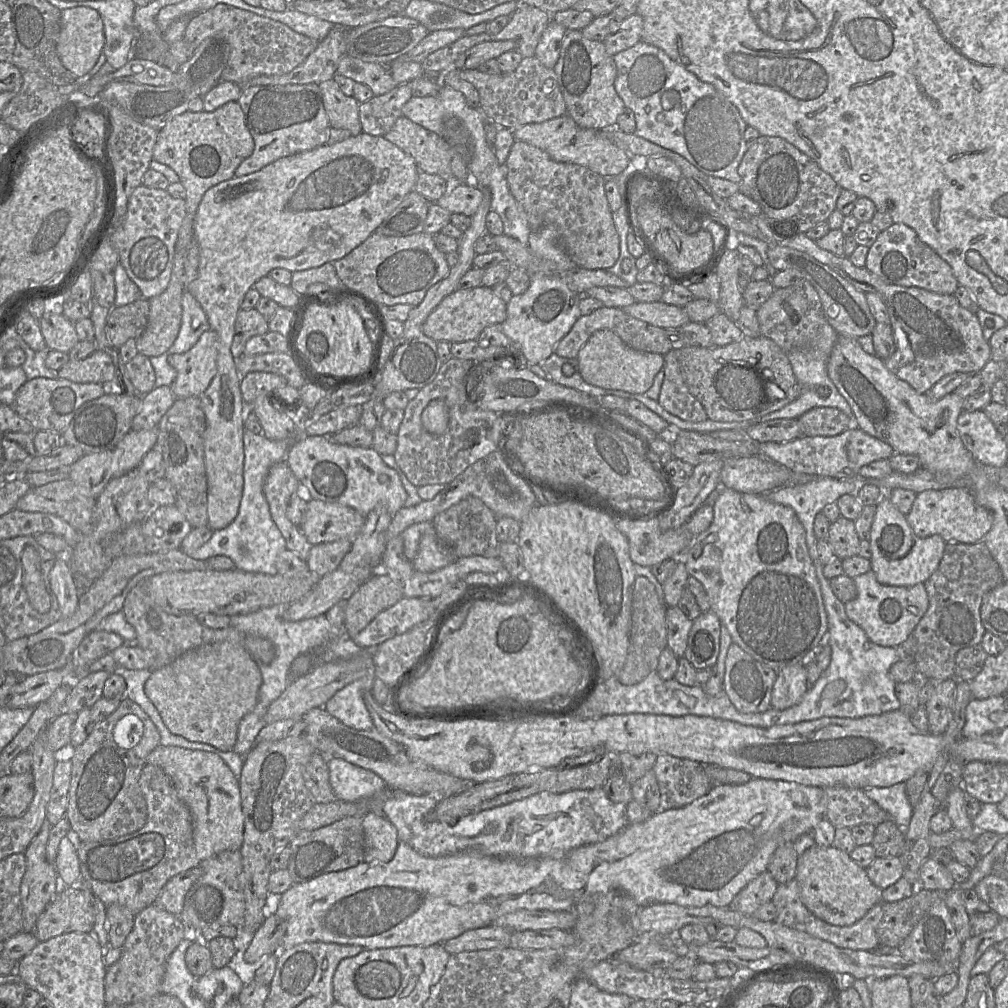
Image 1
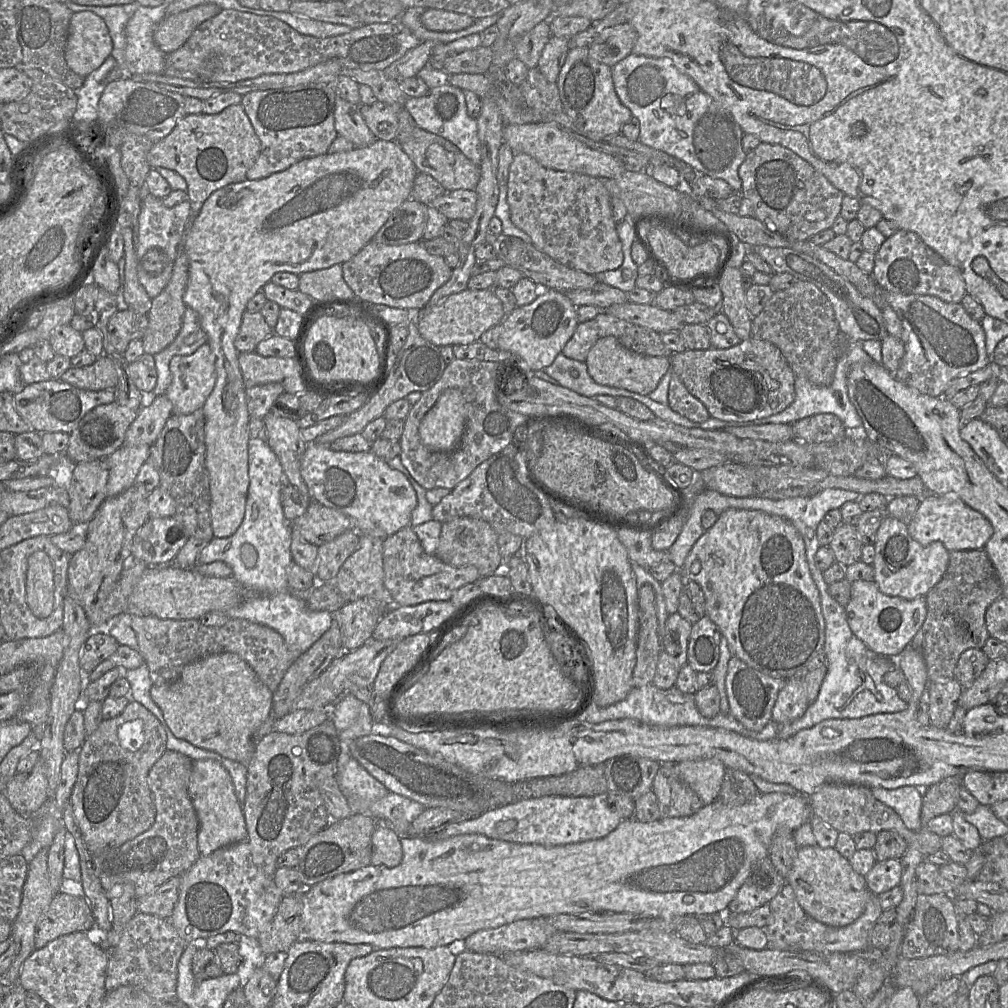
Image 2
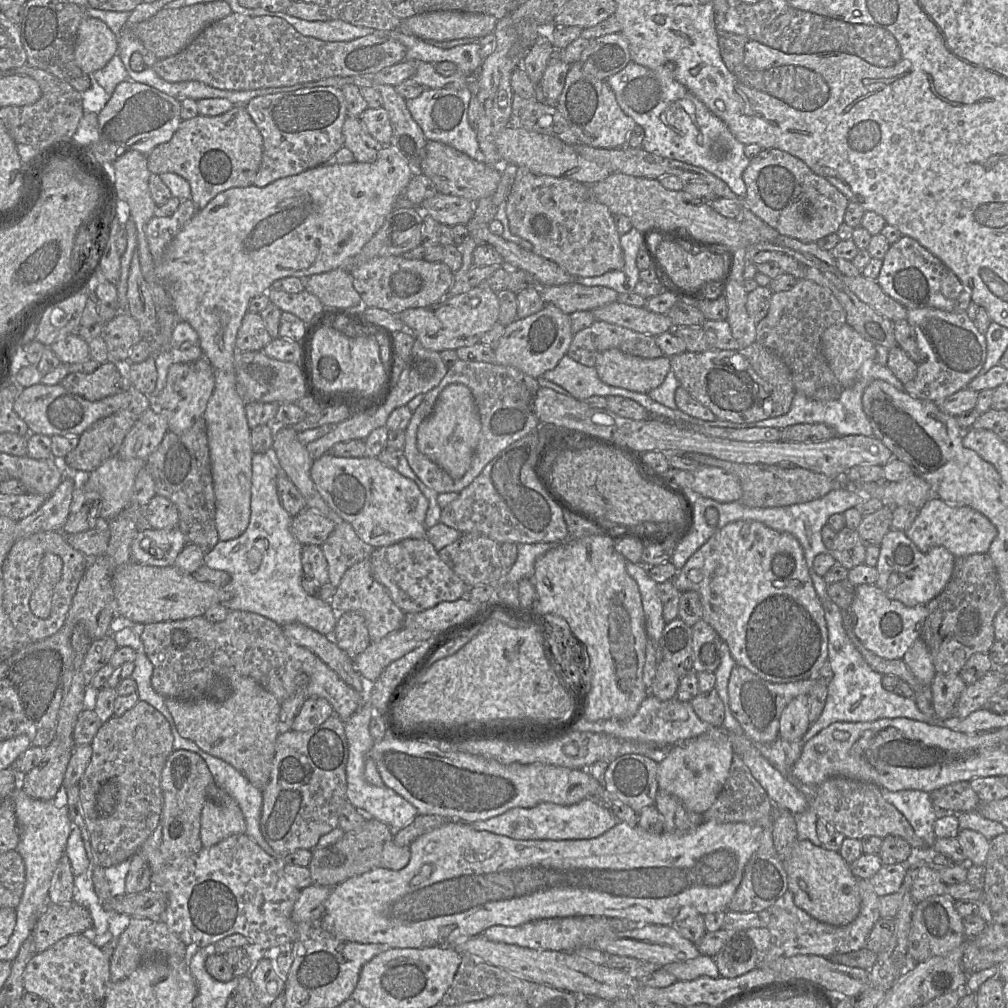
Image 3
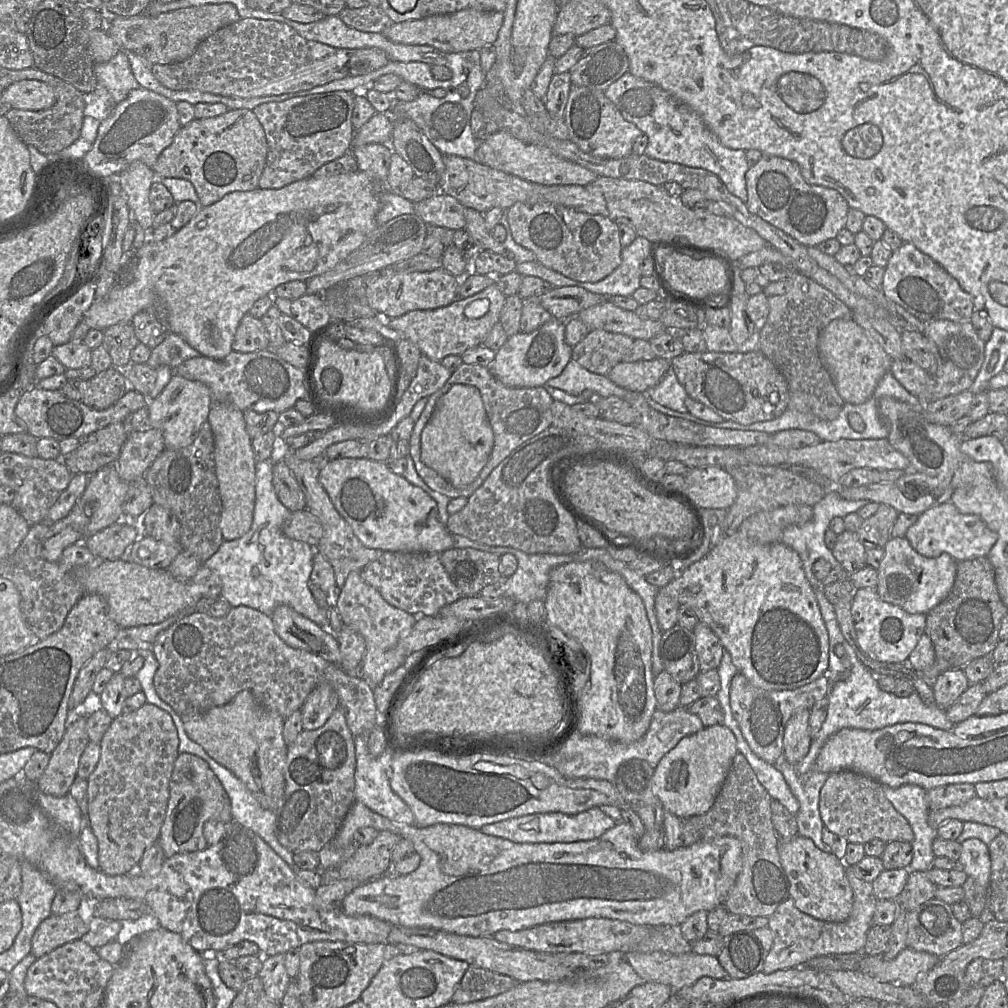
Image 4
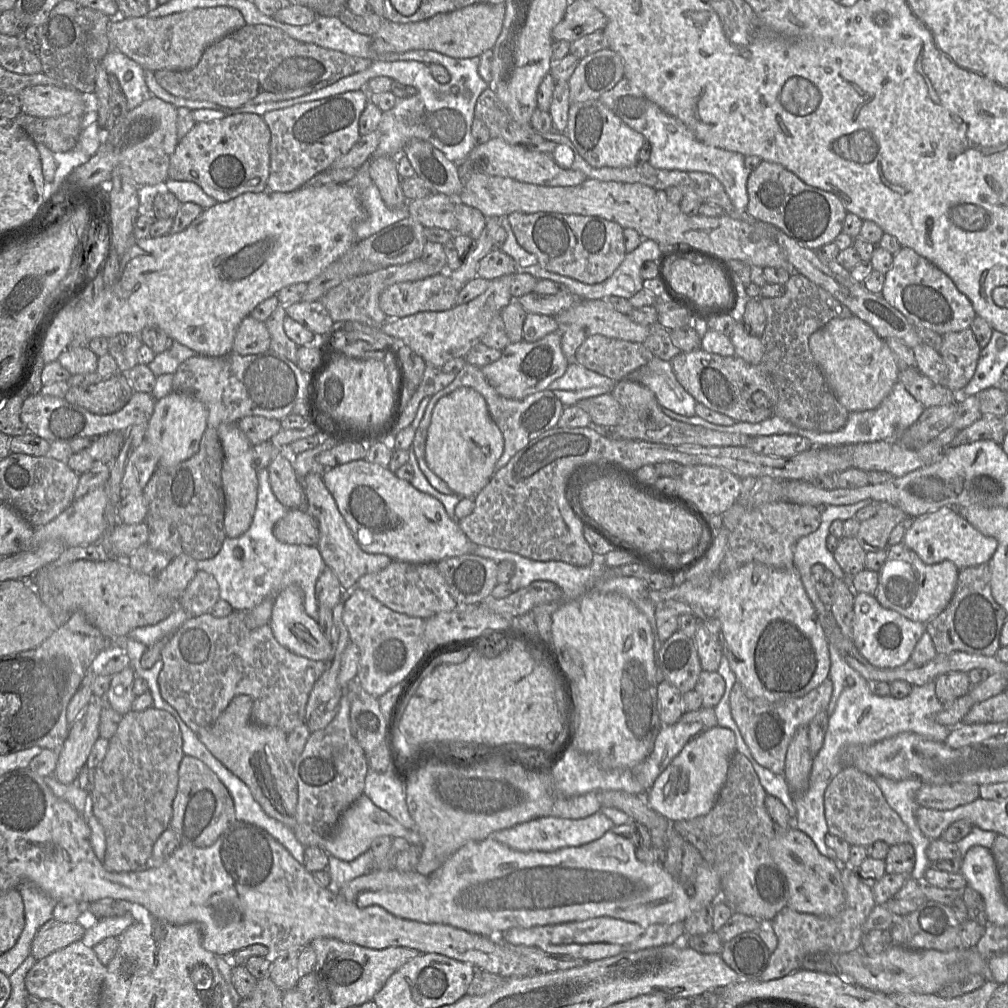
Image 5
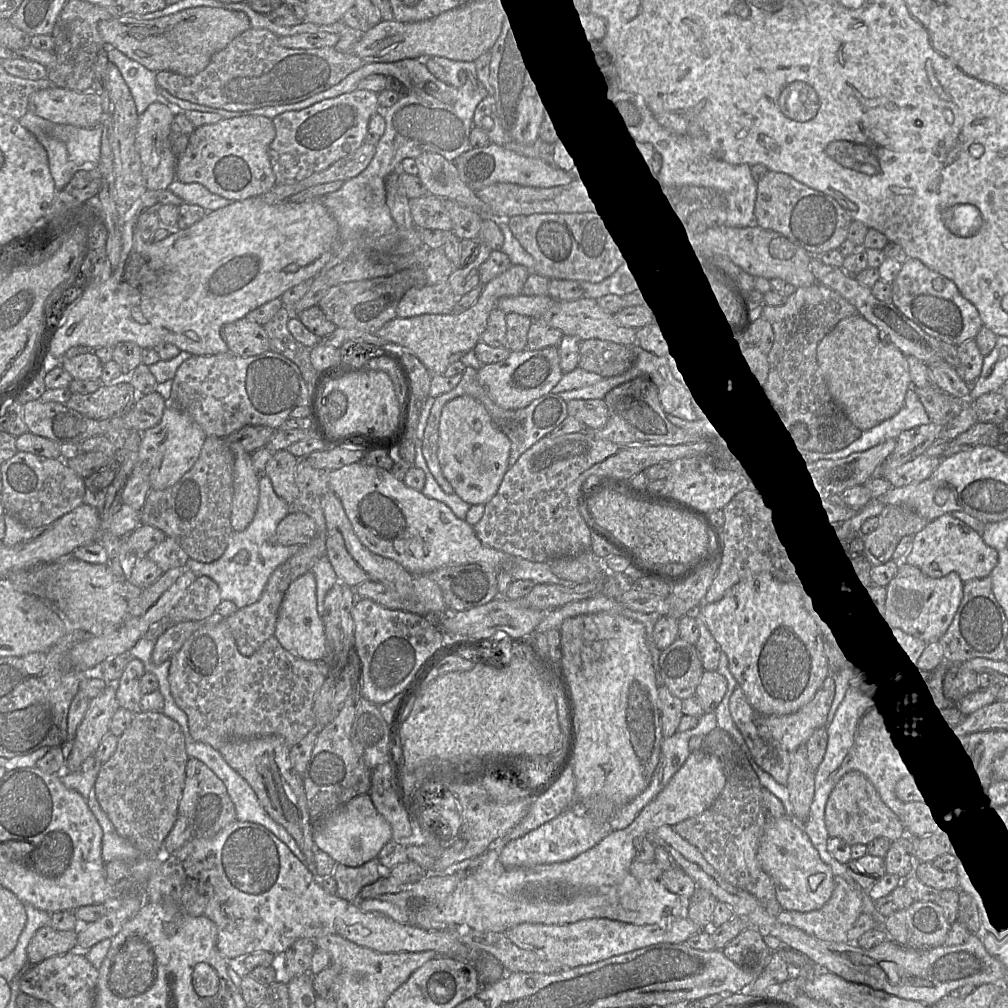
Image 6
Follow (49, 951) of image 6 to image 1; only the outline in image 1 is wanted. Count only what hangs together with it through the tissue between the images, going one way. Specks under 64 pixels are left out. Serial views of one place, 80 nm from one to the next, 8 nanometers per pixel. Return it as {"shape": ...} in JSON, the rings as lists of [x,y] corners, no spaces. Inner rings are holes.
{"shape":[[[80,887],[56,893],[36,922],[33,933],[38,941],[71,932],[90,933],[95,922],[91,893]]]}

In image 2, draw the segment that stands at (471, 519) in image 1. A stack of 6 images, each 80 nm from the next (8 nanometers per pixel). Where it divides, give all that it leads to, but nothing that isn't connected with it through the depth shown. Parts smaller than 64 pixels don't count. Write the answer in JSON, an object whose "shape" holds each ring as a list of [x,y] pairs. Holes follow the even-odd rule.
{"shape":[[[458,517],[442,523],[436,557],[453,567],[475,566],[480,578],[494,575],[501,564],[497,534],[489,523],[471,517]]]}

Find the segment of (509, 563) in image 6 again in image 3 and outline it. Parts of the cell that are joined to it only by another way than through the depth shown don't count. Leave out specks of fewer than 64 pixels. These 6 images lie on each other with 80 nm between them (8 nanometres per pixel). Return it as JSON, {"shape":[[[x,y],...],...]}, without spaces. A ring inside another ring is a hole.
{"shape":[[[325,453],[313,461],[311,478],[318,492],[366,544],[380,548],[404,539],[426,539],[428,499],[419,487],[377,458],[344,458]]]}

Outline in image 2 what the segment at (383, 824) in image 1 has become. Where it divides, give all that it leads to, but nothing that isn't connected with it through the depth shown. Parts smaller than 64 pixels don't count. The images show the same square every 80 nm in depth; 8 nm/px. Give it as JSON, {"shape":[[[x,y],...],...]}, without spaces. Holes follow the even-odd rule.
{"shape":[[[378,825],[372,835],[371,865],[394,868],[402,858],[400,837],[386,825]]]}

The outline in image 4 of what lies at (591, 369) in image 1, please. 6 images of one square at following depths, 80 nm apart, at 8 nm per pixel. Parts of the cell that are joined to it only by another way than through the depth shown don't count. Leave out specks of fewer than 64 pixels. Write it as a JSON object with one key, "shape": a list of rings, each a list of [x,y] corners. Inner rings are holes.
{"shape":[[[656,358],[650,361],[621,362],[607,377],[617,386],[634,392],[646,392],[656,386],[671,367],[671,361]]]}

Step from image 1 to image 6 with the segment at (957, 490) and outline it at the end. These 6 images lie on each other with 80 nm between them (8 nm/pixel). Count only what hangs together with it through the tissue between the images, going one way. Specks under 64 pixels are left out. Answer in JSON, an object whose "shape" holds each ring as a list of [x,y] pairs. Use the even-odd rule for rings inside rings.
{"shape":[[[945,513],[927,521],[925,526],[913,535],[913,540],[904,560],[922,570],[932,578],[957,572],[963,582],[991,575],[998,562],[998,552],[988,546],[981,535],[964,521]]]}

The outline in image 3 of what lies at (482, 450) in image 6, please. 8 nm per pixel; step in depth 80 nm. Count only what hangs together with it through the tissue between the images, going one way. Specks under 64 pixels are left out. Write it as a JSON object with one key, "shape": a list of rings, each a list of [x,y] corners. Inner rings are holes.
{"shape":[[[450,384],[440,393],[431,414],[420,423],[417,448],[451,478],[459,479],[471,465],[480,431],[481,421],[471,390],[464,384]]]}

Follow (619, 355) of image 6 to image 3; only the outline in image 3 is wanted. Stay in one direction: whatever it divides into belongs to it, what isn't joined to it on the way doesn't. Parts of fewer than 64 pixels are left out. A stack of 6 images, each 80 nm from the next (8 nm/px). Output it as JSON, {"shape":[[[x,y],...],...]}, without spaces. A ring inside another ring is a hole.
{"shape":[[[594,321],[591,326],[574,334],[566,355],[582,365],[594,367],[599,354],[612,348],[619,349],[633,356],[648,359],[658,358],[664,355],[657,346],[654,336],[604,321]]]}

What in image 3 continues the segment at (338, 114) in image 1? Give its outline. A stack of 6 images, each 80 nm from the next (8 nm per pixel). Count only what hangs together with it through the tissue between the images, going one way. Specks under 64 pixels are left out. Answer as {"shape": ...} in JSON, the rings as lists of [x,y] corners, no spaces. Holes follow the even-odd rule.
{"shape":[[[347,116],[342,133],[344,146],[351,150],[357,162],[374,162],[384,146],[369,134],[360,118]]]}

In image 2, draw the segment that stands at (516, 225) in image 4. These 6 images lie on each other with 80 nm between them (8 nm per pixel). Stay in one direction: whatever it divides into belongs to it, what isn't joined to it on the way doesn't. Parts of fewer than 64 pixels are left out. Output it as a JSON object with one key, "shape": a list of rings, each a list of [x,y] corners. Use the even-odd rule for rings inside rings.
{"shape":[[[514,154],[507,193],[511,221],[531,237],[537,250],[567,267],[592,275],[621,267],[622,244],[610,199],[599,178],[549,169],[528,154]]]}

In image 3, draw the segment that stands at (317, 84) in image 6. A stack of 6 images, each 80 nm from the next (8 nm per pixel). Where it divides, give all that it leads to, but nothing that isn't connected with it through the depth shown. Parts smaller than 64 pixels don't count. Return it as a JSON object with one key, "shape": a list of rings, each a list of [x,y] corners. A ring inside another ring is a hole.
{"shape":[[[233,12],[207,26],[178,54],[158,60],[153,68],[159,77],[171,83],[199,81],[222,90],[246,91],[293,86],[329,77],[372,77],[382,69],[405,59],[406,47],[391,38],[387,32],[375,30],[354,40],[330,42],[304,36],[284,19],[276,16],[247,16]]]}

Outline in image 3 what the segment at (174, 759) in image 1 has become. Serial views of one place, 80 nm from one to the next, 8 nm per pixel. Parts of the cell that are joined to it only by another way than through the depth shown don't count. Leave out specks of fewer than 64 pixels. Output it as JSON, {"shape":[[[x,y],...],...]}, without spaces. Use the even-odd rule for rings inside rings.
{"shape":[[[216,783],[209,787],[209,797],[201,811],[200,839],[209,848],[225,838],[246,833],[244,816],[236,801]]]}

